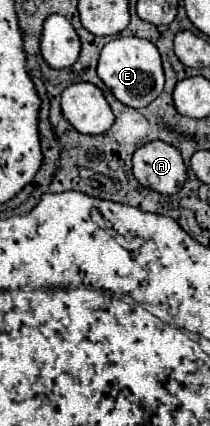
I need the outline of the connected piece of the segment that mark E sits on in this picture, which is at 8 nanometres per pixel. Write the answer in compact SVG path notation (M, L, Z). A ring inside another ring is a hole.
M120 37L120 39L108 41L100 53L96 71L98 71L98 77L104 81L104 85L112 91L112 95L120 103L132 109L146 107L164 89L164 71L162 71L160 53L152 41L142 37Z

